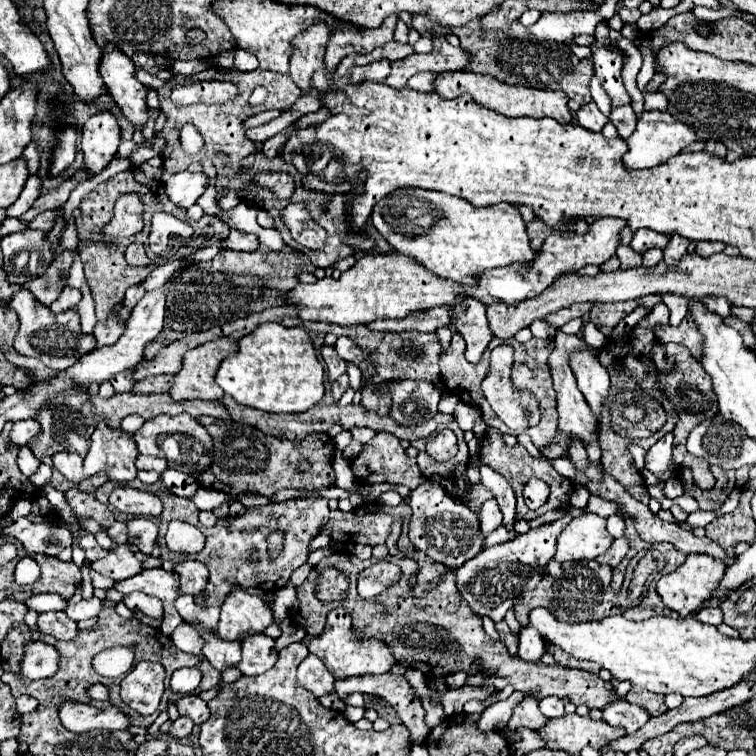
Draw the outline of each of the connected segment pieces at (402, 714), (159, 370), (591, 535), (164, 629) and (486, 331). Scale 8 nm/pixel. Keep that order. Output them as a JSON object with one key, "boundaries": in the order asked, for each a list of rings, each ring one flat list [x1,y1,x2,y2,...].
{"boundaries":[[[384,673,335,679,335,691,341,699,355,691,387,699,387,703,391,703,391,707,397,711,403,725,411,731,411,745,423,743,427,739,429,727,425,723,425,709,421,707,419,697,415,697,415,691,411,689,411,685,407,685,407,679,403,675]],[[193,333,193,335,187,335,179,341,173,341,171,345,167,345,155,359,151,361,141,361,137,367,135,367,135,379,143,379,143,377,149,377,149,375,163,375,163,373,179,373,181,365,183,365,183,355,187,349,193,349,193,347,199,347,201,343,205,341,211,341,211,337,207,335,201,335,201,333]],[[585,513,577,519,573,519,567,529,563,529,557,537,557,553,555,561,581,561,581,559,595,559,603,555,611,543,613,537,605,529,603,517,595,513]],[[161,567,141,571,135,577,129,577,125,581,115,583,115,589,123,595,129,595,133,591,143,591,143,593,153,595,165,603,165,625,161,625,161,633,167,637,173,633,173,629,179,623,183,623,181,615,173,607,175,599,179,597,177,587,179,587,179,575,173,571,165,571]],[[467,297,467,299,459,299,449,309,455,315,453,325,467,341,467,349,465,349,467,361,479,363,485,347,493,339,493,333,487,325,487,317,485,317,485,307,479,301]]]}

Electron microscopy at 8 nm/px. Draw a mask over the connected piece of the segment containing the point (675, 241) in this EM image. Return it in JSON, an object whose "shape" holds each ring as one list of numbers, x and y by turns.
{"shape":[[671,235,669,245,663,249,665,263,667,265,677,265,679,257,683,257,683,253,687,253,687,245,689,245,689,239,685,239,681,235]]}

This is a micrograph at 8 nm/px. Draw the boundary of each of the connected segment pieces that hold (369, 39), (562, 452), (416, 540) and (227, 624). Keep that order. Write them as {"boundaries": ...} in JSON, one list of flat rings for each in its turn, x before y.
{"boundaries":[[[387,17,377,29,361,29,361,31,333,31,327,41,325,65,329,69,337,69,341,59,351,53,371,53,375,47,383,47,393,39,397,17]],[[559,333,555,335,555,349,549,357,549,367,551,367,551,375,553,375,553,389,557,393,557,409,559,409,559,433,555,437,555,441,551,441,547,447,541,449,541,455,547,457,547,459,557,459,557,457,567,457,567,451,569,451,569,443,573,439,579,439,583,441,585,445,595,441,595,431,597,431,597,419,595,415,591,413,583,393,579,391,577,387,577,381,575,381,575,375,573,371,569,369,569,353,577,347,585,347,585,341,579,337,579,335,565,335,565,333]],[[425,481,409,497,413,509,409,521,409,539,411,543,427,553,433,561,443,563,449,569,459,569,465,561,473,559,483,547,483,533,479,527,479,517,461,501,455,501,439,483]],[[231,591,221,605,221,619,217,625,219,637,225,641,243,641,273,623,271,609,257,595,247,591]]]}

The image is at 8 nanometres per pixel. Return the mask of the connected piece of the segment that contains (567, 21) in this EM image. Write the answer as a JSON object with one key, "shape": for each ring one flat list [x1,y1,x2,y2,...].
{"shape":[[605,7,601,11,575,11,575,13,543,13,541,19,529,27,529,31,539,37,539,39,553,39,553,41,571,41,573,37,587,33,593,35,595,33,595,25,603,19,609,19,609,15,605,15]]}

